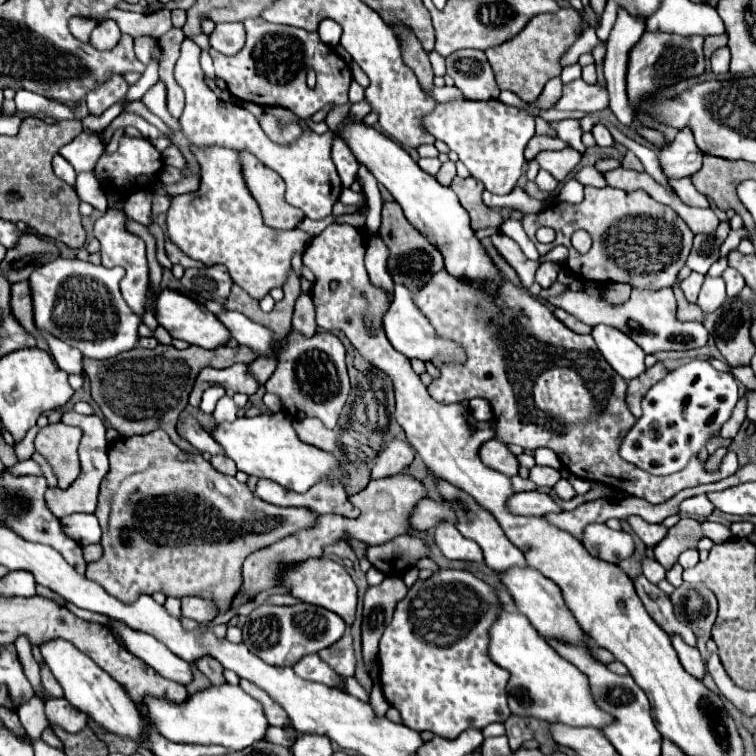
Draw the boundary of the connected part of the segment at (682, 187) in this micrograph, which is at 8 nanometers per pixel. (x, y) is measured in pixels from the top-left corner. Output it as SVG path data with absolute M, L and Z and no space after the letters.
M682 178L682 180L678 180L678 182L672 182L672 186L678 186L678 196L680 196L680 200L684 202L684 204L688 204L688 206L696 206L696 208L708 208L710 204L708 204L708 200L704 198L704 194L700 194L696 188L694 188L694 184L692 184L692 180L690 178Z

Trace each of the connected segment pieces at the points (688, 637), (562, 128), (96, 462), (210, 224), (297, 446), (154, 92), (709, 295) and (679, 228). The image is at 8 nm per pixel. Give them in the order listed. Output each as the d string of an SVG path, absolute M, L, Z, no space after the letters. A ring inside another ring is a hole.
M632 578L632 584L634 584L634 590L636 590L638 598L642 600L644 608L646 608L648 614L652 616L652 620L654 620L668 636L682 636L682 640L684 640L688 646L696 646L696 636L694 636L694 632L692 632L686 624L680 624L680 622L676 620L670 598L668 598L658 586L650 584L650 582L644 580L644 578Z
M560 120L560 122L552 122L554 124L554 130L558 132L558 136L570 144L574 150L578 150L580 154L584 154L586 146L582 144L580 136L582 136L582 128L580 128L580 122L578 120Z
M66 412L66 414L62 416L62 422L68 424L68 426L76 426L76 428L82 430L82 440L80 440L80 448L78 448L80 464L82 464L82 472L80 472L78 480L76 480L68 490L50 488L50 490L46 490L44 498L46 498L46 504L48 504L50 512L52 512L56 518L62 518L62 516L68 516L68 514L74 514L74 512L86 512L86 514L92 514L92 512L96 510L98 486L100 486L102 478L104 478L106 472L108 472L106 424L104 424L104 420L98 418L98 416L82 416L82 414L76 414L76 412Z
M206 146L196 148L194 156L202 172L202 184L198 192L170 198L172 204L166 214L168 236L188 258L198 260L204 266L226 266L232 280L242 290L252 298L262 300L272 288L284 284L292 254L304 252L310 236L298 228L274 230L264 226L260 208L244 184L238 152Z
M284 412L260 414L256 418L240 416L234 422L216 424L210 434L224 448L226 456L230 456L236 462L238 470L256 478L274 480L280 486L300 494L304 494L318 480L338 476L340 472L340 466L330 452L300 442L292 428L292 418Z
M158 82L156 86L152 86L152 88L144 94L142 102L144 102L146 108L148 108L152 114L156 114L168 128L172 128L172 130L178 130L178 128L180 128L178 120L172 118L170 112L166 110L166 86L164 86L164 82Z
M706 276L704 286L700 290L700 296L698 296L698 306L708 314L708 312L714 312L716 308L720 308L724 302L726 302L724 280L720 276L718 278Z
M586 186L584 188L584 200L580 204L564 204L560 202L558 206L550 206L540 214L526 214L522 220L522 226L526 230L526 234L530 236L530 240L536 244L540 256L546 256L556 244L558 246L566 246L570 250L568 260L564 264L564 268L568 268L574 276L578 276L580 280L590 280L590 282L598 282L598 284L630 284L634 290L636 288L670 288L676 282L678 272L682 270L682 266L686 264L686 258L690 254L692 248L692 230L688 228L688 224L676 214L674 218L674 210L670 206L664 204L656 204L656 200L652 200L646 192L624 192L618 188L594 188L594 186ZM542 226L550 226L556 232L556 240L552 244L540 244L536 240L536 230ZM576 230L586 230L592 238L592 248L586 254L578 254L572 244L570 244L570 236Z

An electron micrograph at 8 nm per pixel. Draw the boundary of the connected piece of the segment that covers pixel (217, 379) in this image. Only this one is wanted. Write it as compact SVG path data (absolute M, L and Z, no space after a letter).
M234 364L230 368L224 370L216 370L216 368L204 368L198 378L196 384L190 392L190 406L200 406L202 400L202 392L210 386L222 386L226 390L232 392L244 392L248 396L256 394L256 390L260 388L258 380L250 374L250 368L246 364Z

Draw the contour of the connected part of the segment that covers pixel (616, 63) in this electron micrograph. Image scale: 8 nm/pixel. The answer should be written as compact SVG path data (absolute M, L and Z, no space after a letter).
M620 8L618 12L618 18L616 18L616 24L606 40L606 58L604 58L604 76L606 76L606 88L610 92L610 110L614 112L614 116L618 118L618 122L622 126L630 126L632 120L634 120L634 106L630 104L628 100L628 94L626 94L626 70L628 70L628 56L630 56L630 50L638 44L638 40L642 38L644 34L644 16L632 16L630 12L624 12Z

